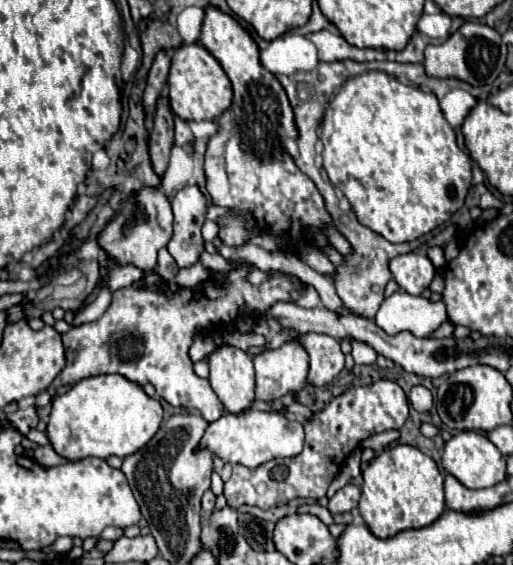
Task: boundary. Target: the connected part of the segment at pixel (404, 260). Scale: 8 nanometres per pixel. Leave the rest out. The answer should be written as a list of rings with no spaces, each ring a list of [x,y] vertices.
[[[419,253],[397,255],[389,267],[391,267],[393,279],[409,295],[421,295],[429,287],[435,275],[435,267],[431,259]]]

